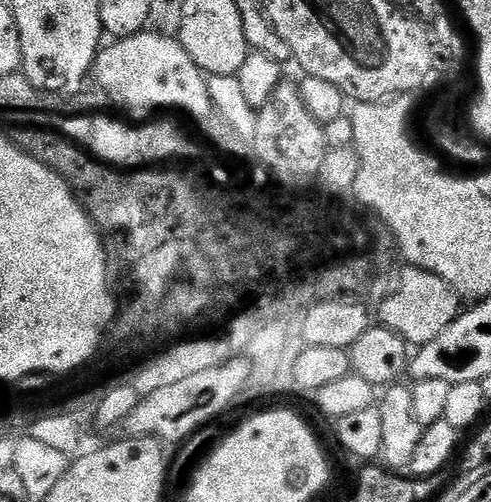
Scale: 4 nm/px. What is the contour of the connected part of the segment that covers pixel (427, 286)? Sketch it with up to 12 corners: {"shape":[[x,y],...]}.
{"shape":[[406,267],[376,317],[411,346],[458,318],[458,292]]}

